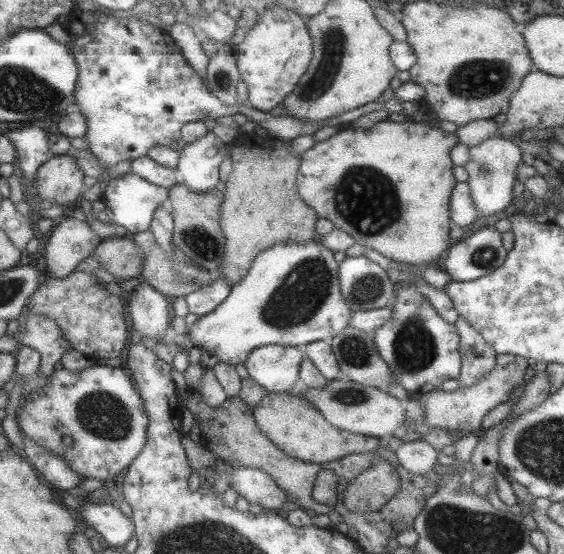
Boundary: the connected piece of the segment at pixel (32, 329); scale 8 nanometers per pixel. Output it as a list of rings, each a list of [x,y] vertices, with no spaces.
[[[33,315],[22,322],[16,334],[21,345],[38,351],[41,355],[40,376],[49,377],[55,369],[55,363],[62,359],[66,351],[73,349],[70,341],[65,339],[61,328],[48,316]]]

